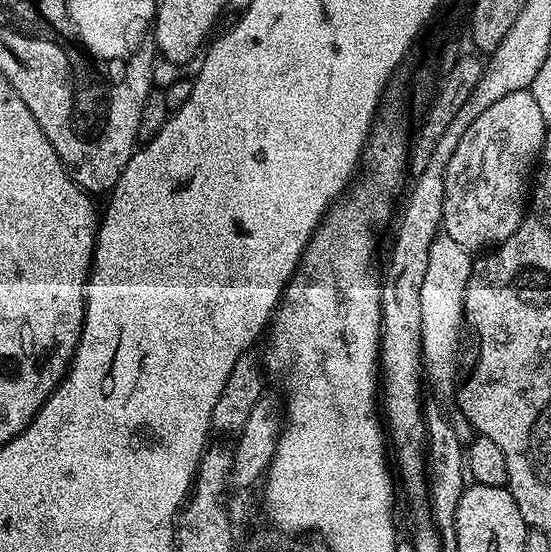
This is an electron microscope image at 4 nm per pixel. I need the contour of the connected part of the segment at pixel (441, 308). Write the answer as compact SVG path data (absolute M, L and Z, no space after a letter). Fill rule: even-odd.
M440 233L429 248L429 264L425 281L421 283L421 340L426 375L441 389L447 390L455 382L455 353L459 350L459 325L464 325L463 297L471 275L472 255L457 240Z

